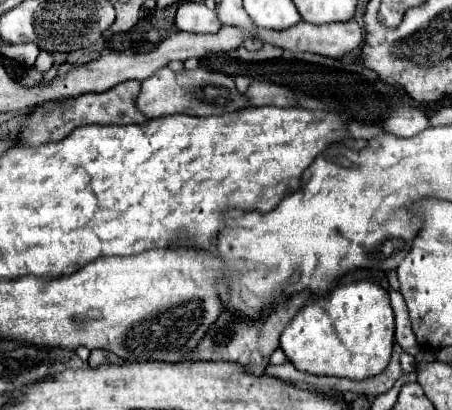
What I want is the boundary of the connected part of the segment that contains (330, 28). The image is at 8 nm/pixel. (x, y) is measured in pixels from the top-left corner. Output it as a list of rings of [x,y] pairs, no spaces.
[[[299,22],[293,28],[287,30],[265,30],[265,28],[257,28],[257,36],[267,42],[267,44],[275,44],[281,46],[285,50],[291,52],[315,52],[321,56],[329,56],[329,58],[343,58],[347,54],[351,54],[353,50],[359,50],[365,42],[363,38],[363,28],[355,22],[341,22],[341,24],[323,24],[323,26],[313,26],[309,22]]]

